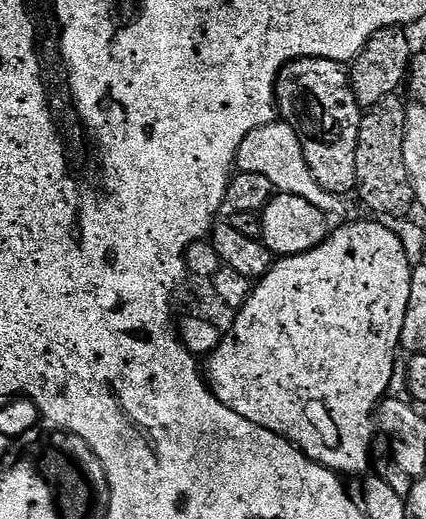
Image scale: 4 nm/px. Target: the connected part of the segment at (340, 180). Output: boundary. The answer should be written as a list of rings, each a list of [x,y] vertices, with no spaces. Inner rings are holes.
[[[300,57],[284,65],[282,71],[276,76],[276,108],[279,120],[285,121],[298,137],[298,143],[302,145],[302,155],[306,157],[306,163],[318,179],[318,183],[326,191],[348,195],[356,187],[356,148],[358,147],[358,131],[360,130],[360,119],[362,107],[357,103],[356,96],[352,91],[350,73],[344,69],[339,60],[330,57]]]

